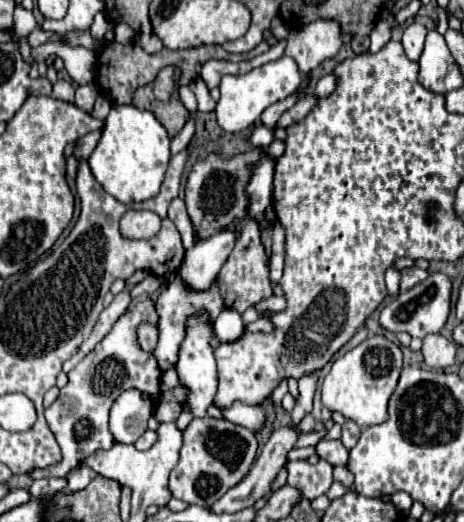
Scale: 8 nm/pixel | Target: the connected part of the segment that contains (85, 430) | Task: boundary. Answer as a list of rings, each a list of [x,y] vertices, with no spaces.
[[[149,298],[127,310],[115,322],[113,330],[95,346],[95,350],[89,352],[69,372],[69,384],[61,388],[59,398],[45,410],[49,430],[55,434],[55,440],[61,448],[61,462],[33,470],[31,478],[37,480],[51,476],[65,476],[71,468],[79,466],[95,450],[109,450],[115,444],[113,434],[109,432],[109,408],[121,392],[129,388],[139,388],[151,398],[159,396],[161,372],[157,368],[157,360],[151,352],[143,352],[137,346],[135,328],[143,320],[157,324],[157,312]]]

